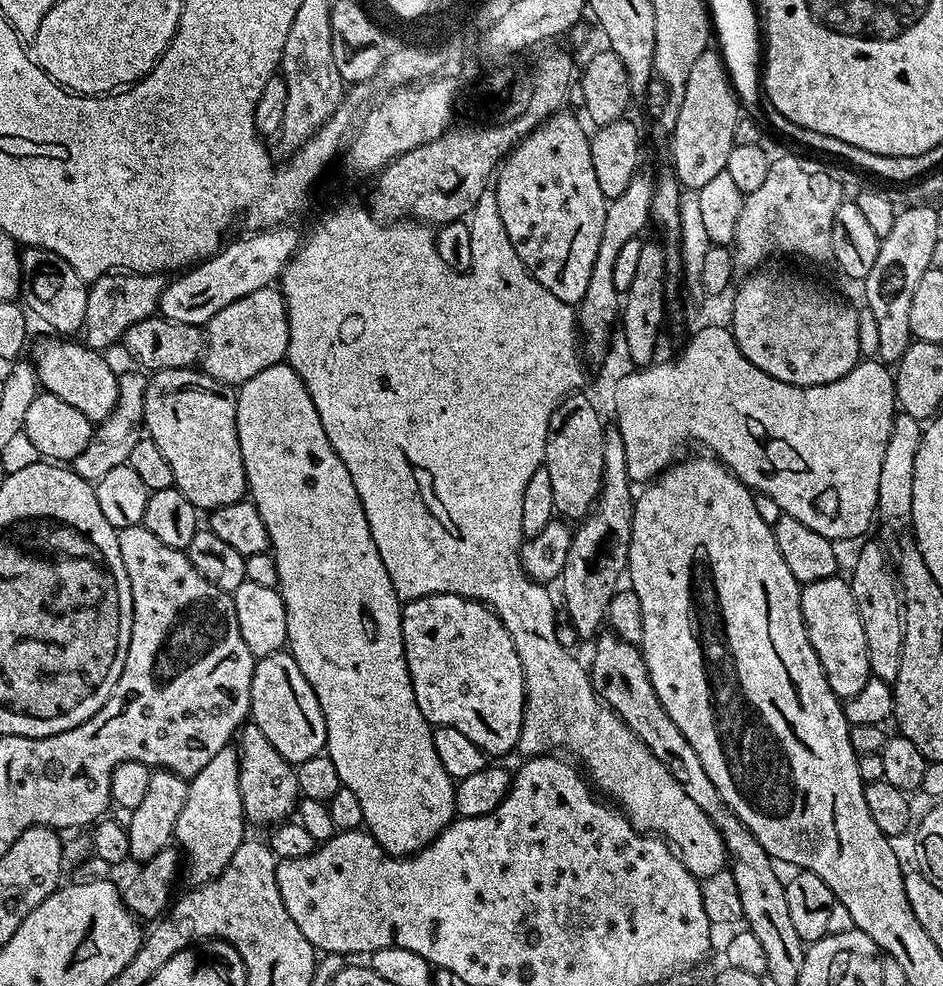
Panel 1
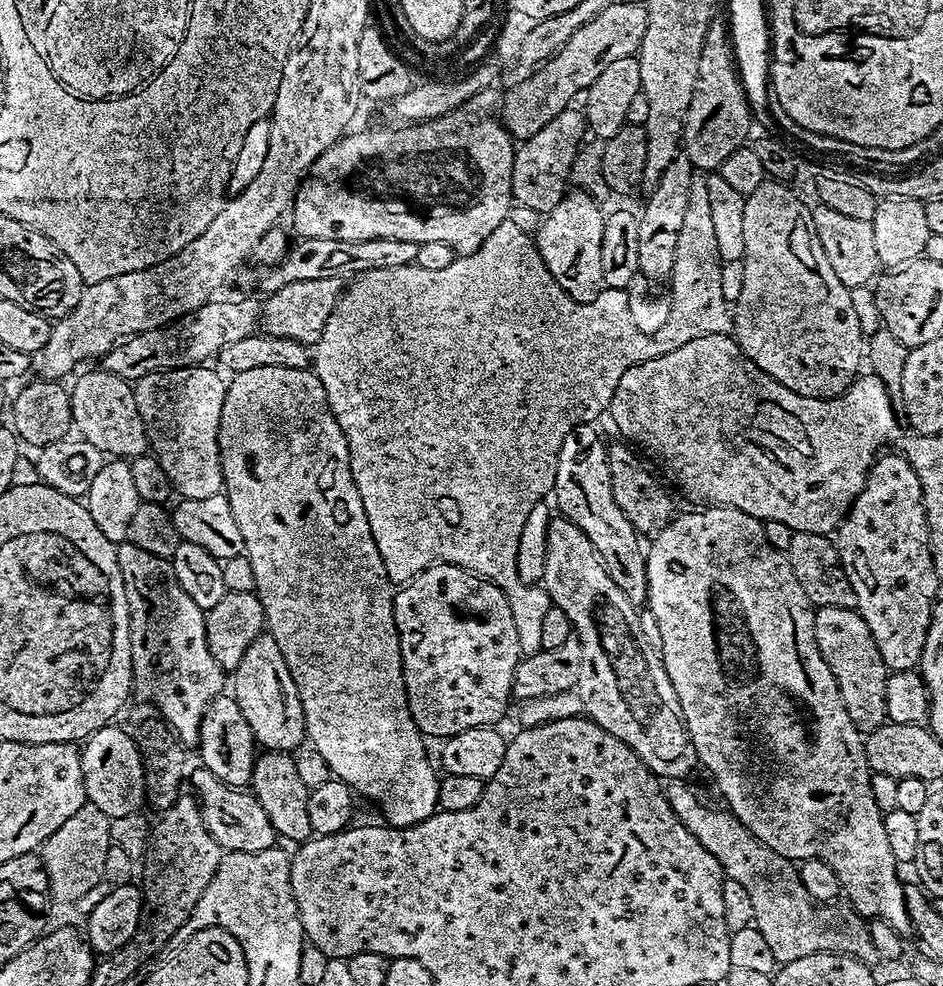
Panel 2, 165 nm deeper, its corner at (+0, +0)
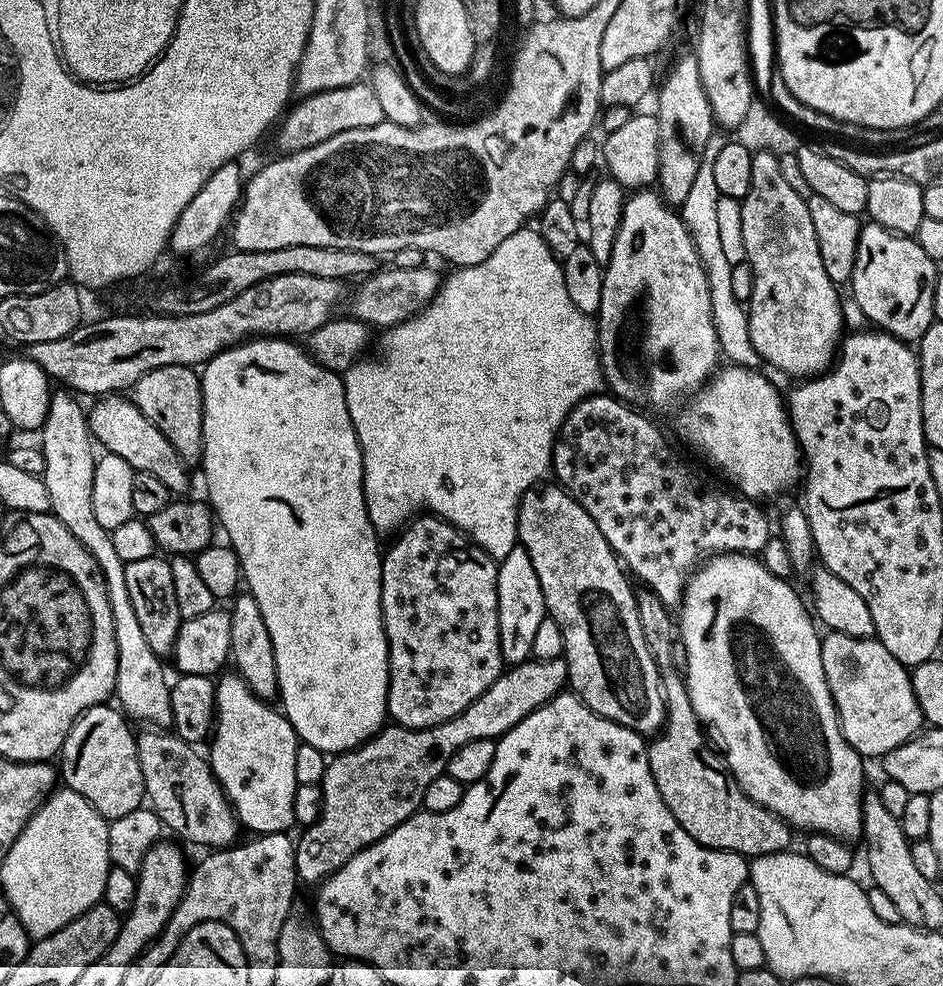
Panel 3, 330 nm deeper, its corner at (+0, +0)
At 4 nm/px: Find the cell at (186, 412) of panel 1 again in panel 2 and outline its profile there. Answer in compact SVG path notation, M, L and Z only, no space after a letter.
M212 366L194 368L170 368L163 372L151 372L135 381L134 391L138 402L138 414L142 414L144 429L148 435L151 455L166 470L175 495L180 498L211 498L224 492L224 475L220 457L220 419L226 391L225 377L220 377Z

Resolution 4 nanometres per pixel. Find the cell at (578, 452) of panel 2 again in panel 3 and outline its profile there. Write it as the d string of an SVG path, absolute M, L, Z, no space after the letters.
M647 590L636 592L636 605L642 638L646 638L664 691L664 726L655 733L656 741L648 744L650 774L654 774L662 802L674 814L678 826L707 848L737 852L745 858L791 849L793 829L740 789L723 756L710 743L698 714L694 714L688 686L678 667L678 620L673 609Z

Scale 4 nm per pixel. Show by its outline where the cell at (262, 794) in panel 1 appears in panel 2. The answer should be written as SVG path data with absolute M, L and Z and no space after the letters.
M221 694L210 702L202 718L198 751L200 751L199 763L206 770L210 770L214 778L222 778L222 782L235 788L247 789L251 785L258 745L250 730L250 722L246 722L235 695Z

